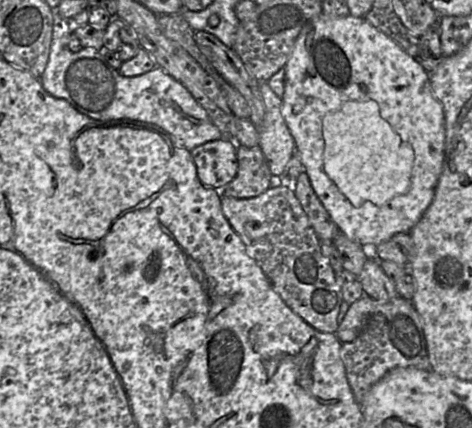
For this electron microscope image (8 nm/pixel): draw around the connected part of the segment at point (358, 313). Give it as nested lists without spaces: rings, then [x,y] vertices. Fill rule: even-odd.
[[[368,295],[352,303],[344,318],[339,322],[335,335],[341,343],[353,341],[364,328],[371,311],[373,299]]]

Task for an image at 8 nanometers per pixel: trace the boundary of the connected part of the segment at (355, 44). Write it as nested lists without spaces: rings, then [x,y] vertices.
[[[323,14],[312,18],[303,27],[284,69],[285,87],[281,98],[282,115],[295,141],[295,153],[300,158],[316,195],[339,230],[350,240],[359,243],[364,248],[371,249],[388,241],[395,234],[410,233],[433,201],[445,161],[445,112],[432,90],[430,74],[425,71],[416,58],[409,56],[364,17],[348,15],[341,18],[330,18]]]

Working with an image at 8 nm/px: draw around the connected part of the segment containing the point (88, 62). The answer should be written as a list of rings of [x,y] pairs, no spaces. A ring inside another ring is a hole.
[[[53,9],[53,33],[49,59],[43,74],[39,78],[47,93],[67,101],[74,109],[94,120],[133,121],[156,126],[189,151],[208,141],[229,138],[223,137],[223,134],[211,121],[205,109],[195,100],[187,88],[163,68],[157,66],[145,74],[126,77],[113,68],[105,56],[93,48],[83,48],[79,52],[72,52],[69,49],[69,41],[73,33],[72,23],[73,20],[61,17],[57,9]]]

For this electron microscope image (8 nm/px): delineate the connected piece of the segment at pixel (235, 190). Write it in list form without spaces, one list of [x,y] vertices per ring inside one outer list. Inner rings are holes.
[[[237,145],[238,170],[235,178],[222,190],[222,196],[251,198],[271,187],[272,173],[260,146]]]

